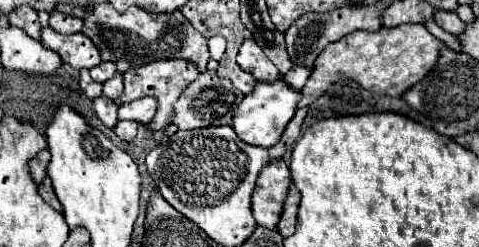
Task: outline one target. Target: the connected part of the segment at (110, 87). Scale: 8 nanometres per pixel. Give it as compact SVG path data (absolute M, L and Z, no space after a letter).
M118 73L118 75L114 75L110 81L106 81L106 83L102 83L104 85L104 95L106 97L110 97L110 99L118 99L120 95L122 95L122 89L124 89L124 81L122 81L122 75Z

